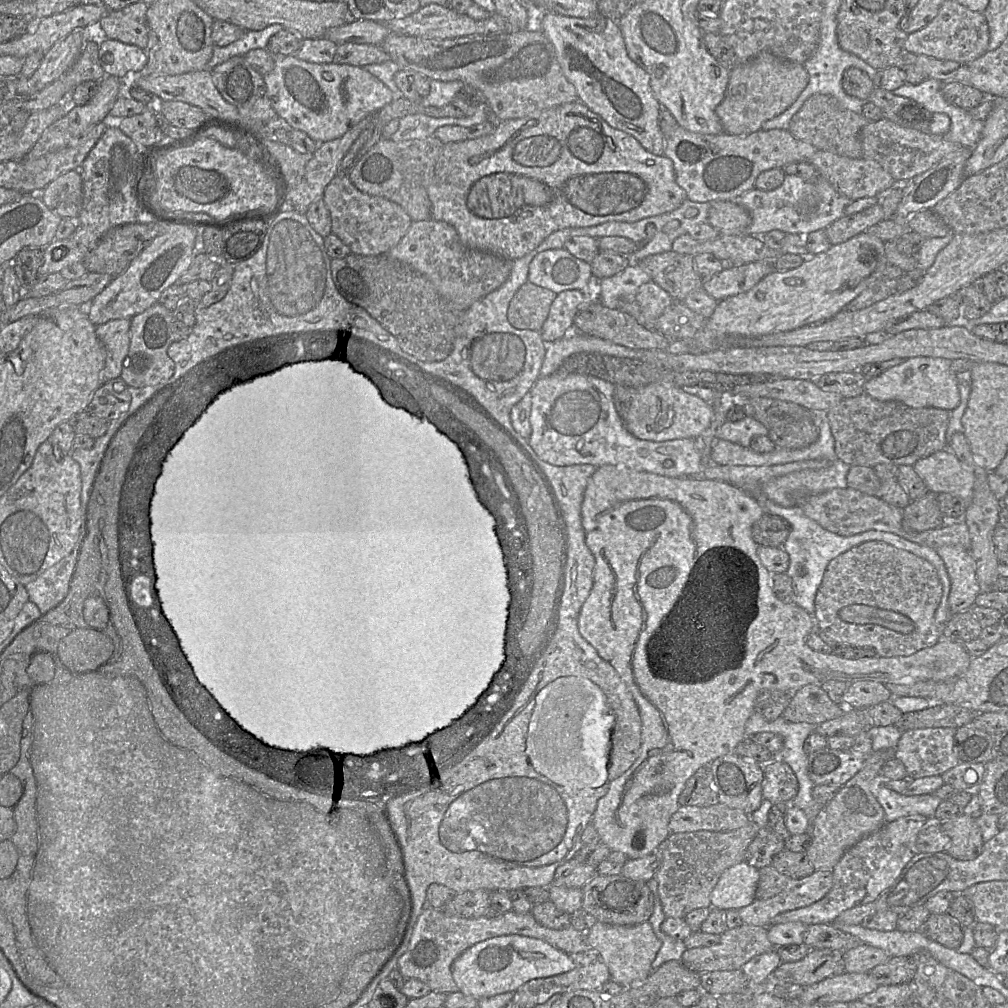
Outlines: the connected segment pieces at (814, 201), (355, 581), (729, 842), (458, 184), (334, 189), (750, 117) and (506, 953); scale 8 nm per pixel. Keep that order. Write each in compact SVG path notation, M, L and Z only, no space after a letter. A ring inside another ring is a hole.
M786 174L778 188L771 191L753 188L743 193L737 202L751 215L747 234L764 235L772 230L780 230L786 234L805 236L817 230L825 230L831 223L843 217L846 206L852 200L839 194L819 175L816 181L806 181L798 176Z
M340 361L301 362L273 374L233 387L220 395L174 446L163 465L151 504L151 535L157 589L165 616L172 625L199 682L225 711L246 731L263 742L293 751L331 749L337 752L373 753L383 748L400 747L419 741L436 729L448 725L469 708L485 690L504 659L504 636L508 614L509 592L503 555L494 532L494 521L477 500L468 477L467 467L456 444L439 433L428 421L421 421L402 409L387 405L377 389L365 377L353 372Z
M754 822L739 829L720 832L699 830L670 834L657 848L660 867L656 874L658 894L666 917L685 918L692 910L710 908L710 895L721 874L745 861L749 844L761 828Z
M574 102L554 106L536 117L497 121L492 133L475 139L444 144L428 186L431 219L452 225L463 244L515 261L534 250L551 233L564 228L595 226L611 221L636 222L651 216L672 212L687 199L686 192L677 184L673 162L668 157L648 152L634 137L611 127L585 104Z
M337 174L327 185L323 201L331 217L331 233L335 234L355 255L379 255L396 246L409 229L412 220L395 202L358 190L347 174Z
M761 52L745 62L738 63L730 72L723 100L715 108L724 133L747 135L762 130L762 124L789 108L806 88L809 75L802 64L786 61L769 52Z
M505 935L479 942L465 950L452 964L452 976L460 992L477 1000L515 992L528 981L567 973L575 963L566 952L544 940Z

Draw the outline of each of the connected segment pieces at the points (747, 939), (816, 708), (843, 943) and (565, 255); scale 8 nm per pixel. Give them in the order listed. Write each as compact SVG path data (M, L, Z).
M743 923L739 927L726 929L720 935L720 941L717 944L708 947L686 949L682 954L680 962L687 969L698 974L710 971L741 969L754 956L772 951L776 948L769 941L767 932L767 927Z
M809 684L797 689L782 717L794 723L822 722L840 717L846 707L834 703L821 685Z
M833 923L807 925L803 943L810 948L832 949L842 952L864 944L858 938L839 930Z
M559 248L542 251L532 259L529 265L528 281L558 294L565 290L590 289L594 278L590 263L573 256L565 248Z

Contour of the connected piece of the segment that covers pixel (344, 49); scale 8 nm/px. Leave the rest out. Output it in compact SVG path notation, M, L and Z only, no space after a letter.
M342 43L337 45L332 63L364 67L389 60L389 55L377 45Z

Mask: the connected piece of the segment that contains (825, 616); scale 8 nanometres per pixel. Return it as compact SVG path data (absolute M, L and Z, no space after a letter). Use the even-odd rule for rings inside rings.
M868 541L855 546L832 559L824 573L821 585L815 598L814 619L816 626L837 644L851 644L860 647L872 647L876 650L875 657L904 657L919 650L931 647L942 639L942 629L936 625L935 613L942 599L943 587L935 567L927 560L906 550L881 541Z

